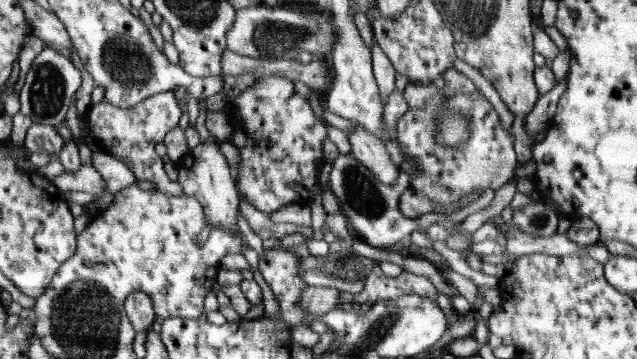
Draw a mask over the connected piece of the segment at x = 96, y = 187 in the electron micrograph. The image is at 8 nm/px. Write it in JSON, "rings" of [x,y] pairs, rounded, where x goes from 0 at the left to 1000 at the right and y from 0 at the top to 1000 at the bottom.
{"rings":[[[127,460],[116,479],[102,479],[85,493],[86,518],[97,535],[122,532],[137,540],[166,538],[166,510],[151,468],[143,460]]]}

